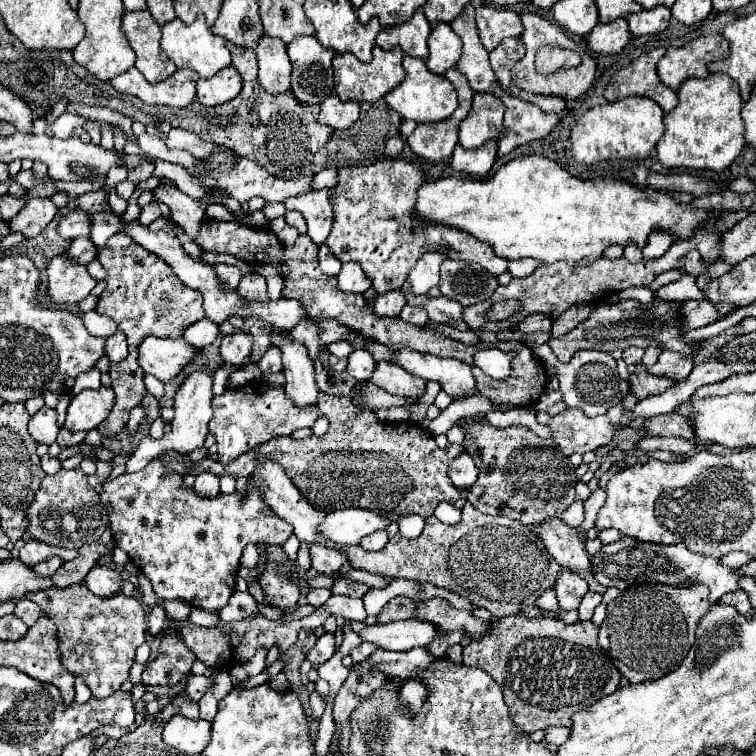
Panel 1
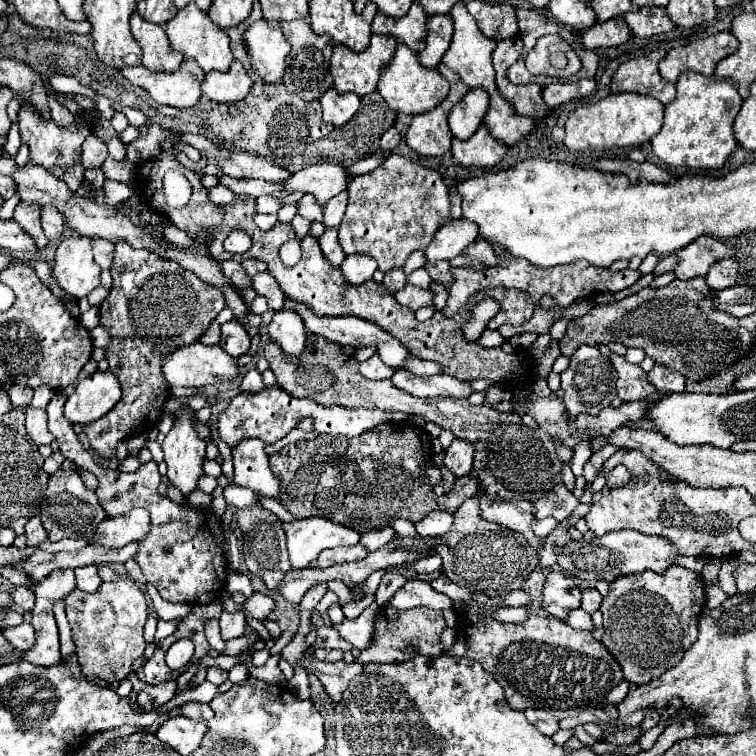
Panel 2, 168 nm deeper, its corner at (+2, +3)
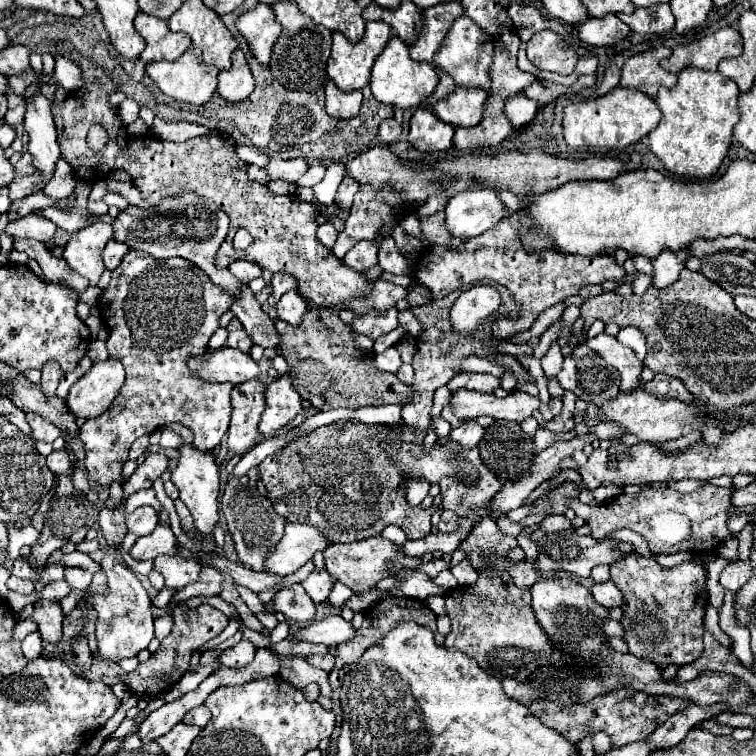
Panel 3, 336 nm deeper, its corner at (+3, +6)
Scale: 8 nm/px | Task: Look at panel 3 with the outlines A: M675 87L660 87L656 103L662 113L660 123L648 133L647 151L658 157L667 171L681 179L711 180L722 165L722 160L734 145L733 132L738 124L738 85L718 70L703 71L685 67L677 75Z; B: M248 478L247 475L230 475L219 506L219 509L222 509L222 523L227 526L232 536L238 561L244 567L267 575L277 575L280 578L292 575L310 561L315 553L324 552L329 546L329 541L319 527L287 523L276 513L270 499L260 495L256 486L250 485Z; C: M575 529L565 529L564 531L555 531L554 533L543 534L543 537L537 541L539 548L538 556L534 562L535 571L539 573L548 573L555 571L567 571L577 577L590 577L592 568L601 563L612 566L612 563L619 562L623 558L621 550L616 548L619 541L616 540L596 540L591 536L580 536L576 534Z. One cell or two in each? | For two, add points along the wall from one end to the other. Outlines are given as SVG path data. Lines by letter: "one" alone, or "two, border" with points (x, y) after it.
A: one
B: two, border (286, 521), (281, 537), (264, 558), (263, 571)
C: one

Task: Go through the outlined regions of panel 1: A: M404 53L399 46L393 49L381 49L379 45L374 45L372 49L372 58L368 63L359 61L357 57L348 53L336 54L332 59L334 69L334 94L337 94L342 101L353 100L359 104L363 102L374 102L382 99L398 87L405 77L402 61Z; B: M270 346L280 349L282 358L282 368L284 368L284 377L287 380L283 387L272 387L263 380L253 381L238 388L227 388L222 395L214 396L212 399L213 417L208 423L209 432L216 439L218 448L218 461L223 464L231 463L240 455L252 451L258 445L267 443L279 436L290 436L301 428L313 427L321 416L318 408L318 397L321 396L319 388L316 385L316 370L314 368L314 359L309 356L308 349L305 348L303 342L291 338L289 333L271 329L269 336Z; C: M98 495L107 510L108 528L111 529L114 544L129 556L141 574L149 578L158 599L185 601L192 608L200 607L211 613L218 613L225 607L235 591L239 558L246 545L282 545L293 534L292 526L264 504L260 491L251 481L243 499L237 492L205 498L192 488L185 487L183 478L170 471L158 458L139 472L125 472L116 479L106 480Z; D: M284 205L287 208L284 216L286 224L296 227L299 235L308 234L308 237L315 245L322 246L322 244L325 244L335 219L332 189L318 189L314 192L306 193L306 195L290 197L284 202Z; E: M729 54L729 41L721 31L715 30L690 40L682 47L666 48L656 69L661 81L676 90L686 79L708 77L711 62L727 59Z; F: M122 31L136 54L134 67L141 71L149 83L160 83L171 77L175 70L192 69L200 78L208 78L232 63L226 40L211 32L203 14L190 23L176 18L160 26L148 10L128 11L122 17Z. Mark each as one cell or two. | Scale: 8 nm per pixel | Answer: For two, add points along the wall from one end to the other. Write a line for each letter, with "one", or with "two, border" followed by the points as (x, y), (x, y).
A: one
B: two, border (284, 386), (284, 394), (296, 405), (300, 407), (317, 406)
C: one
D: two, border (287, 210), (296, 209), (301, 213), (308, 233)
E: one
F: two, border (162, 26), (160, 46), (177, 69)

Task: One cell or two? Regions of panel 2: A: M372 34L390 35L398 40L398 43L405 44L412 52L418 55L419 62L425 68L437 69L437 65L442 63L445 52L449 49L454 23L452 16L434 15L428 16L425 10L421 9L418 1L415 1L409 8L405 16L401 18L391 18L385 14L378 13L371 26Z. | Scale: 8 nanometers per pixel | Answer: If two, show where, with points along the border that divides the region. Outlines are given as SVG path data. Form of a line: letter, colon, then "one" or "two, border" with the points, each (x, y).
A: two, border (428, 16), (425, 25), (426, 38), (424, 48), (418, 55)

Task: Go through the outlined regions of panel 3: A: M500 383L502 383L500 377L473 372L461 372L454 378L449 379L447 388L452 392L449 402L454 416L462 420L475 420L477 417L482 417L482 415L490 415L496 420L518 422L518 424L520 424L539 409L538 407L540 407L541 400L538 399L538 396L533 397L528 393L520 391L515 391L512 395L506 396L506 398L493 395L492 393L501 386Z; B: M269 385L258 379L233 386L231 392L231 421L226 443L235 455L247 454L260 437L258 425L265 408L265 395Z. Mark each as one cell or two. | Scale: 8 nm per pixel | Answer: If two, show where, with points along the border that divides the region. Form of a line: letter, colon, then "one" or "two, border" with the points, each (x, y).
A: two, border (451, 391), (462, 388), (480, 390), (491, 394)
B: one

